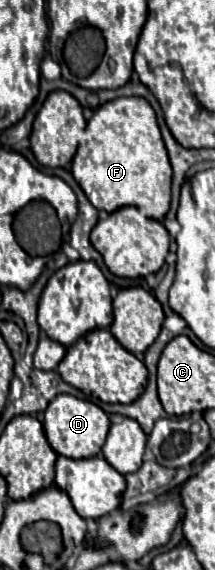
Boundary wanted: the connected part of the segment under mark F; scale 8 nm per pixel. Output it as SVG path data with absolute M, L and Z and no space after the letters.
M118 97L118 99L114 99L114 101L108 101L108 103L104 103L104 105L99 106L94 110L94 114L90 119L86 119L86 127L84 127L84 133L82 133L82 137L80 137L80 141L78 141L78 147L76 147L76 153L74 153L74 157L72 157L72 161L66 165L66 167L56 167L56 168L64 168L71 172L74 179L78 181L78 185L82 187L82 191L86 193L86 197L88 197L88 201L96 207L96 209L102 209L102 211L108 211L108 213L112 213L112 211L116 211L116 209L120 209L120 207L126 207L126 205L134 205L134 207L138 207L146 217L150 217L150 219L156 219L156 221L162 221L164 217L166 217L166 213L168 213L170 209L170 185L172 185L172 167L170 167L170 161L168 157L168 153L166 153L166 147L164 147L164 141L162 141L162 135L160 135L160 127L158 127L158 121L156 121L156 113L154 113L154 109L150 107L150 103L144 99L144 97Z

